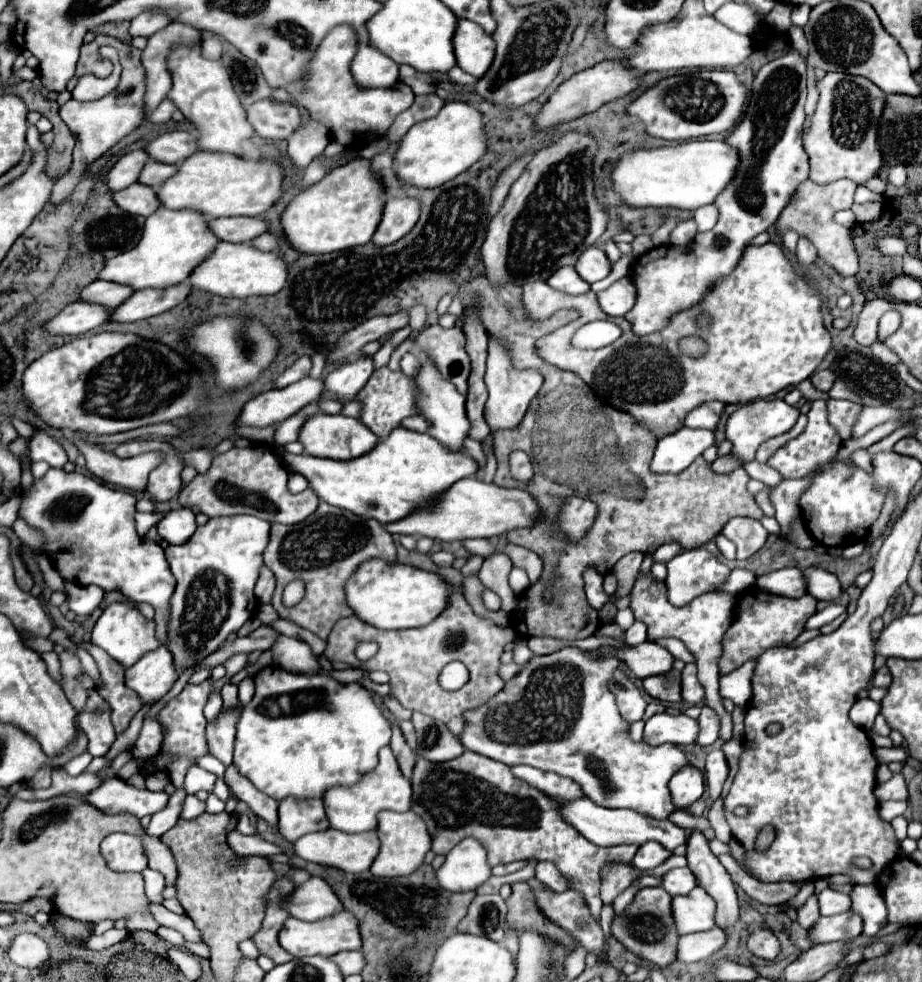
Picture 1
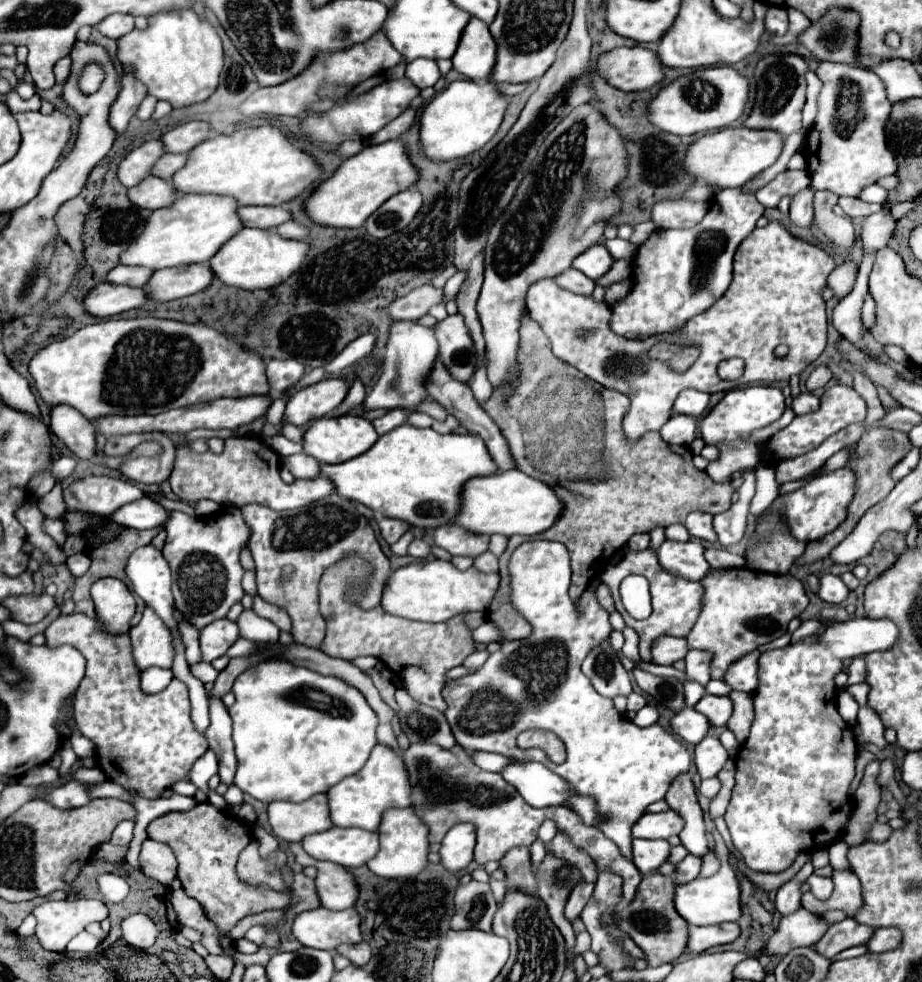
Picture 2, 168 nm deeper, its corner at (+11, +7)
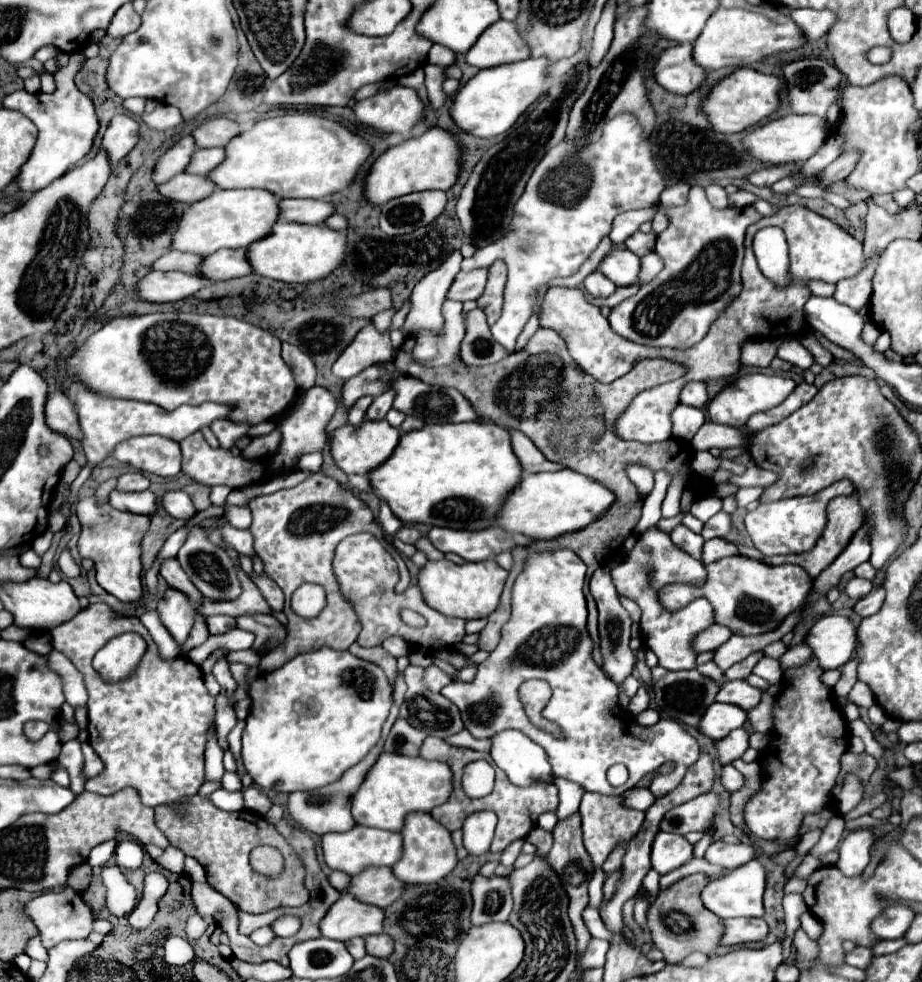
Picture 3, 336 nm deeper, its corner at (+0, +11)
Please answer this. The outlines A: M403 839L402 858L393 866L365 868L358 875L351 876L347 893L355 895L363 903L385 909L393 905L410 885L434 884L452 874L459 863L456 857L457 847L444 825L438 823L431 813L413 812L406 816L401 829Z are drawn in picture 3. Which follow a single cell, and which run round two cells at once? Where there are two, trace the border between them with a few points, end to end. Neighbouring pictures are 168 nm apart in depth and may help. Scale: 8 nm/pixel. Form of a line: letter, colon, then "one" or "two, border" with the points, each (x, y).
A: two, border (391, 866), (392, 872), (409, 885)

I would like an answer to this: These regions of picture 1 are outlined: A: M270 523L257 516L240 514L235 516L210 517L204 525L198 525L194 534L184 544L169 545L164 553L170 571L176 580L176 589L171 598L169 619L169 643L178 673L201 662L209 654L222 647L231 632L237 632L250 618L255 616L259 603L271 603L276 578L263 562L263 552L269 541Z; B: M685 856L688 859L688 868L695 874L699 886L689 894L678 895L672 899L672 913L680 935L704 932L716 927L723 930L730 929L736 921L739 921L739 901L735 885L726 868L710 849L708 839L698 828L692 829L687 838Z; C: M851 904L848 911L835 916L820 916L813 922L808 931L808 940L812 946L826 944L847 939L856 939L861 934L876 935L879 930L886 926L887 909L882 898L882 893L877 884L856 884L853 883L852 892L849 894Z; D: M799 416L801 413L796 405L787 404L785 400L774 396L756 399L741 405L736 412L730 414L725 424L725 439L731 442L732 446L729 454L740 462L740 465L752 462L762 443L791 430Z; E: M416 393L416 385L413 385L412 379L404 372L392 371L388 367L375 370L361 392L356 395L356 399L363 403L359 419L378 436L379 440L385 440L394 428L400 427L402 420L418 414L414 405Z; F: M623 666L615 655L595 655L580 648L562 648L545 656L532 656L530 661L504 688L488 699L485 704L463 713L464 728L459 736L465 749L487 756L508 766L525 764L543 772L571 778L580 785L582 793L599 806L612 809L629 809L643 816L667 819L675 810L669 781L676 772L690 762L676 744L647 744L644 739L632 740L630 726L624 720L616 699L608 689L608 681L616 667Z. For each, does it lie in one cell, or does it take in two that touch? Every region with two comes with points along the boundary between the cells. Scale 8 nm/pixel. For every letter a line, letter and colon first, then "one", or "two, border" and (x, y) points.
A: two, border (263, 564), (258, 570), (257, 580), (253, 589), (253, 594), (259, 602)
B: two, border (699, 886), (716, 904), (715, 921), (717, 926)
C: two, border (849, 908), (860, 918), (862, 933)
D: one
E: one
F: one

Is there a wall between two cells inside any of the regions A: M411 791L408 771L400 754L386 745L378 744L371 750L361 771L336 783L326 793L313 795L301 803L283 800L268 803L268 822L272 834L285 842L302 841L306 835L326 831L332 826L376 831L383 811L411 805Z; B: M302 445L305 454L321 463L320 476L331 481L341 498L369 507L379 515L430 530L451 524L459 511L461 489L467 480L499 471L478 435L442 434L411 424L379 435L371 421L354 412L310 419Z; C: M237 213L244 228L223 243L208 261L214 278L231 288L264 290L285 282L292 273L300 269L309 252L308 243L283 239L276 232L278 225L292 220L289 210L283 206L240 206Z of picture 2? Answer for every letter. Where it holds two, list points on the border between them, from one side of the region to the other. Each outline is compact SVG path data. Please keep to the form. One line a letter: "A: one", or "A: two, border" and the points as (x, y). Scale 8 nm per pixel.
A: two, border (326, 793), (329, 817), (333, 825)
B: two, border (380, 435), (364, 453), (358, 454), (346, 461), (321, 464)
C: two, border (244, 228), (271, 228), (275, 230)

